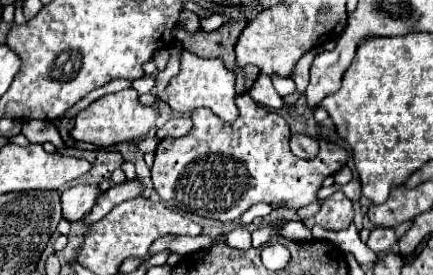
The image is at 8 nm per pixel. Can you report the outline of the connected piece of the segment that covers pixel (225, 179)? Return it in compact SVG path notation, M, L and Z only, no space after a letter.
M249 93L237 95L237 109L239 117L233 123L215 117L211 109L195 109L191 115L193 131L189 135L179 139L163 139L157 145L155 163L151 167L151 179L155 191L167 205L179 211L195 213L217 221L239 219L255 203L275 205L285 201L285 207L299 209L315 201L315 193L325 177L337 173L341 167L347 165L347 151L337 143L329 141L327 137L315 137L319 143L317 157L301 163L301 159L297 159L289 151L285 119L278 113L257 105Z

